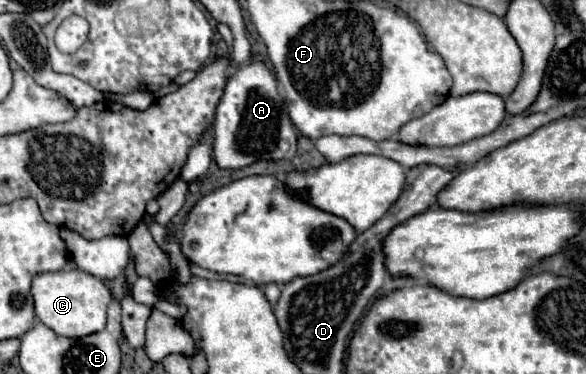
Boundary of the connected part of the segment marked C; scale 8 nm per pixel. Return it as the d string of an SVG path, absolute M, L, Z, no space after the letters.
M80 269L36 275L32 281L32 297L36 317L62 337L86 337L102 331L106 325L106 309L112 301L110 289L98 277Z

